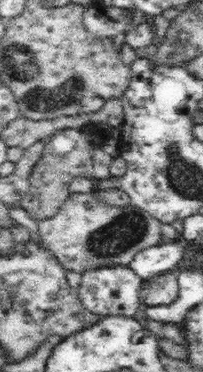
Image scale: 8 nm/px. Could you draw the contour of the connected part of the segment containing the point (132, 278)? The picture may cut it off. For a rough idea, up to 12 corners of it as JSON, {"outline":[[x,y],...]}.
{"outline":[[129,265],[87,268],[76,292],[96,316],[134,315],[145,279]]}

